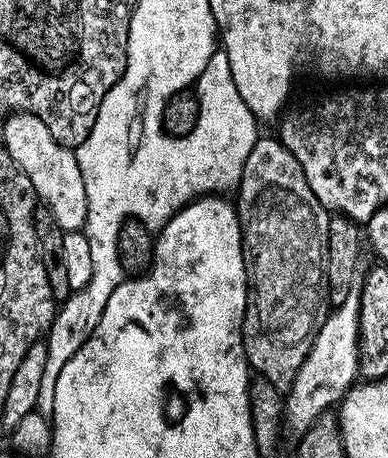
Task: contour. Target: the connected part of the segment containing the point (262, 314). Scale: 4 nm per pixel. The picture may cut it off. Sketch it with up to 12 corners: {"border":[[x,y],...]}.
{"border":[[277,137],[236,195],[245,359],[285,389],[331,310],[331,215]]}

